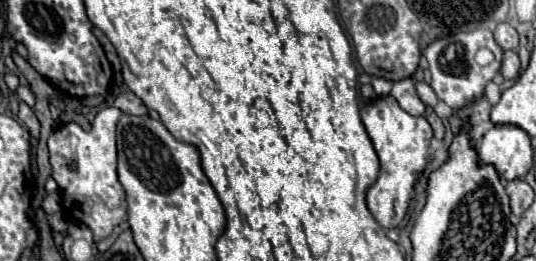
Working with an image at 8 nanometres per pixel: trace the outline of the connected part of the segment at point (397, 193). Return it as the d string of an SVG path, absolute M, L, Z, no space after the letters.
M380 96L374 102L366 102L360 108L362 122L380 158L380 176L376 184L368 190L366 202L382 228L396 228L408 210L408 202L414 192L414 184L428 166L430 160L430 140L434 136L430 124L424 116L412 116L400 108L392 96Z

